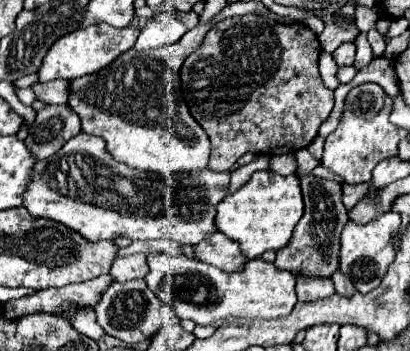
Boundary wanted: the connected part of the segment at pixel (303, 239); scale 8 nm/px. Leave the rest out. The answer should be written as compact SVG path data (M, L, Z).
M297 173L303 189L305 213L299 225L293 231L293 239L283 251L277 251L275 265L279 269L287 269L291 273L305 273L317 277L331 277L337 271L337 253L329 247L321 247L321 235L337 235L337 227L345 227L347 223L347 209L341 201L341 185L337 181L319 179L313 173Z

